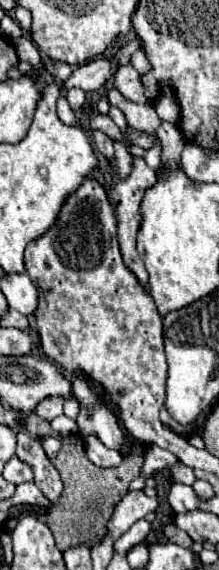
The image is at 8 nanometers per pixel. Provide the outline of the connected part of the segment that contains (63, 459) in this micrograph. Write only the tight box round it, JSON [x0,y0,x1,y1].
[26,413,142,551]

